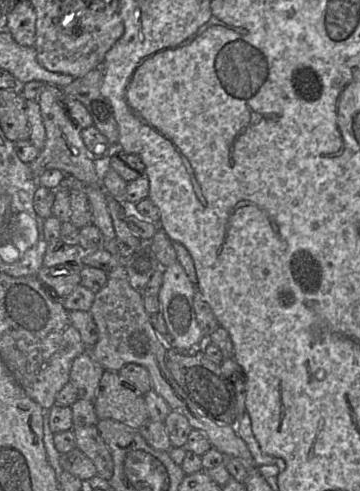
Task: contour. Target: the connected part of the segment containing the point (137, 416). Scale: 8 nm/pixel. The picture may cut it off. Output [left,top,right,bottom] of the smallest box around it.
[93,371,148,427]

